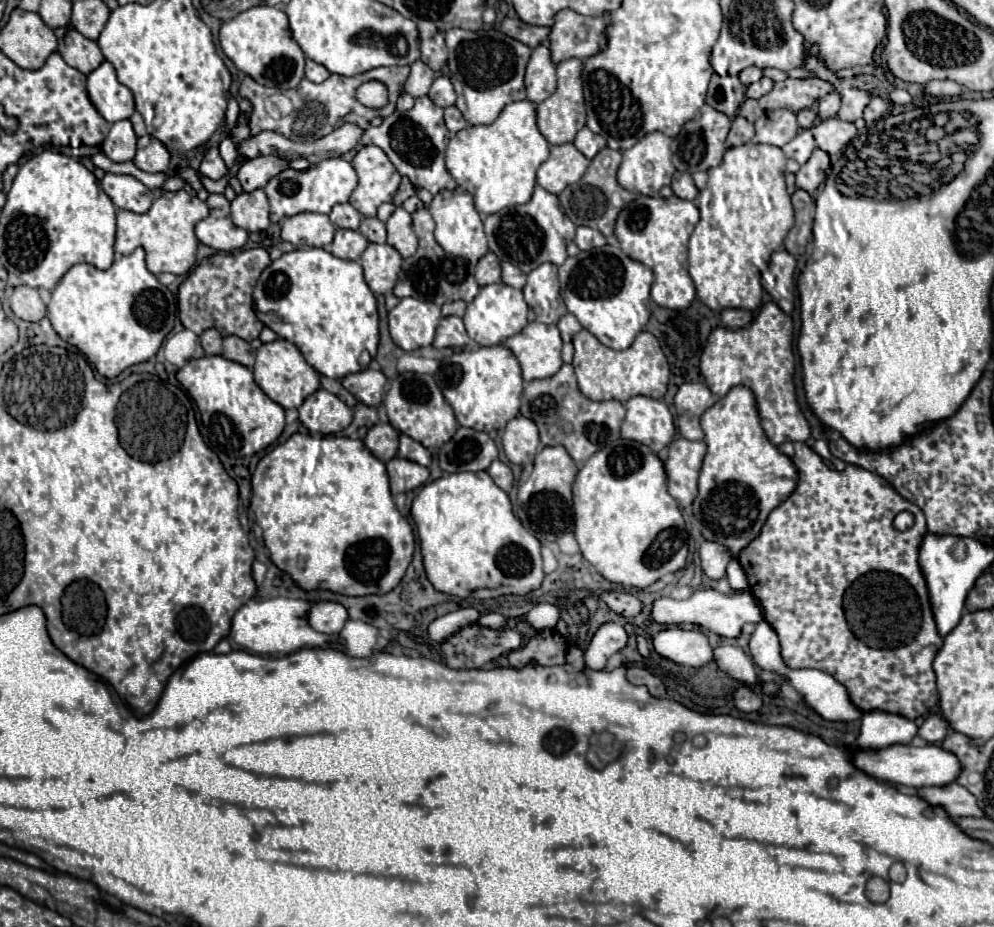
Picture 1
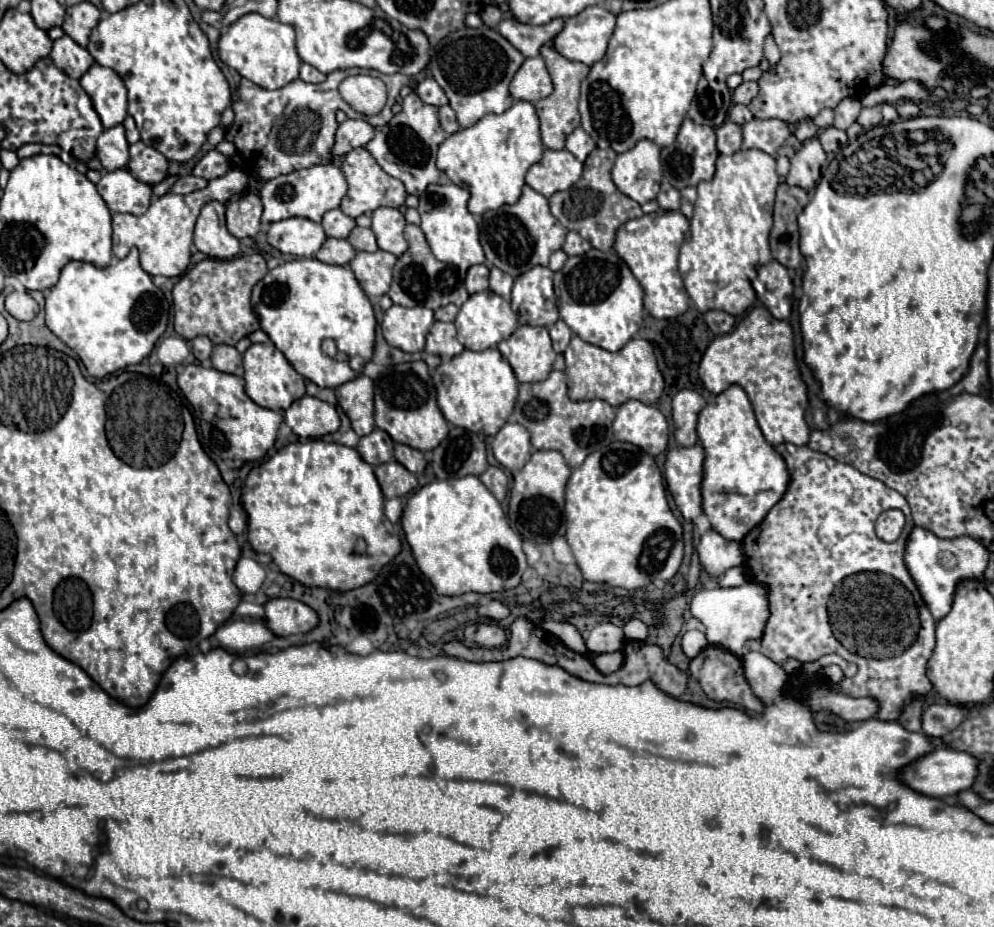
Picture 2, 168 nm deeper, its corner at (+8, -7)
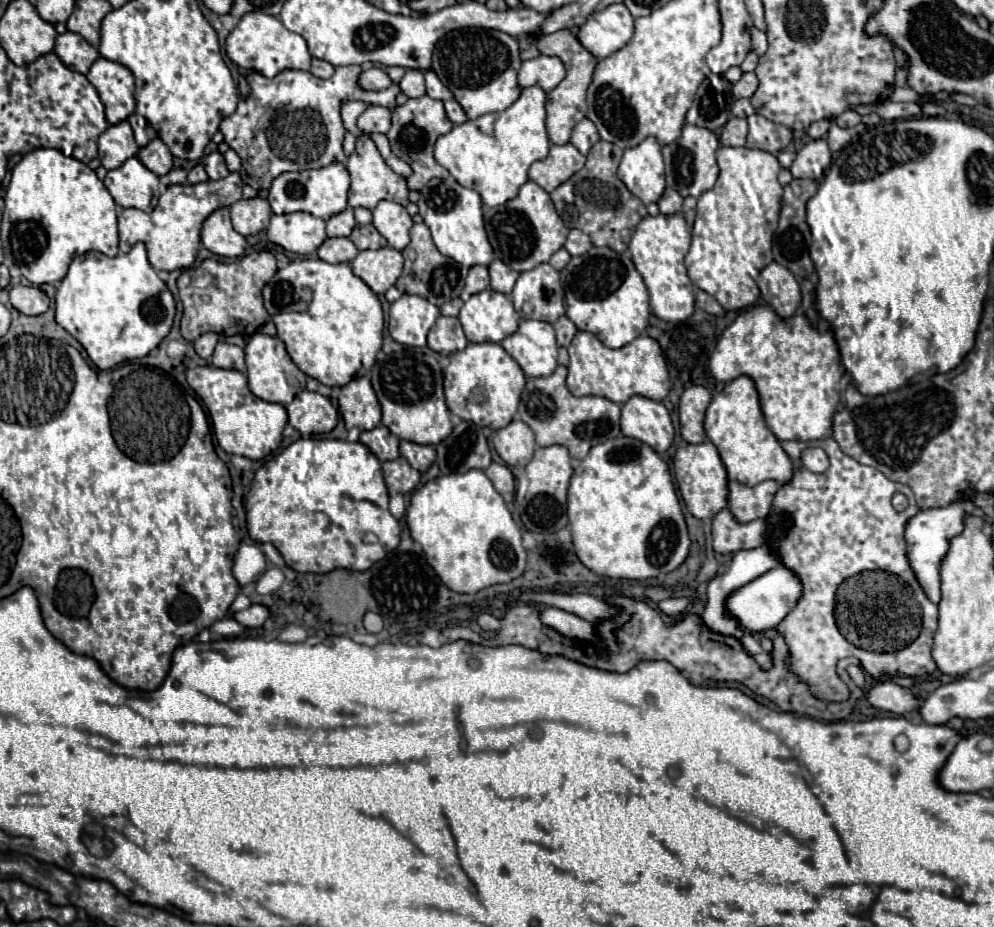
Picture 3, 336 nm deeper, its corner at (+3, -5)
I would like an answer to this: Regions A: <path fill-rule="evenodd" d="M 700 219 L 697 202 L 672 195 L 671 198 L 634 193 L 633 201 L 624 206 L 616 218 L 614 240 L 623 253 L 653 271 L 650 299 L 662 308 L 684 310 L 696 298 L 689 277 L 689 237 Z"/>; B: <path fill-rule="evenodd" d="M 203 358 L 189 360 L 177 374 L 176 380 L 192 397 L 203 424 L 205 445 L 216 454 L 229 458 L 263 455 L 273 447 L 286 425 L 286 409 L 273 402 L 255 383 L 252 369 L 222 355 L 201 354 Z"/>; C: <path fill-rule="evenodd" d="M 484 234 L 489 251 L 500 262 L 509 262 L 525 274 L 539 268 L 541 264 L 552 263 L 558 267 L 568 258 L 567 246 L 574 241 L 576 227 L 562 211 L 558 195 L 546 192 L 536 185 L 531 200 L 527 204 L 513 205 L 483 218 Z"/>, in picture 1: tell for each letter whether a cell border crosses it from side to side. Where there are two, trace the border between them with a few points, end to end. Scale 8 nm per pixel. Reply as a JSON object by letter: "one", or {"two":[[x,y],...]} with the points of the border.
{"A":"one","B":"one","C":"one"}

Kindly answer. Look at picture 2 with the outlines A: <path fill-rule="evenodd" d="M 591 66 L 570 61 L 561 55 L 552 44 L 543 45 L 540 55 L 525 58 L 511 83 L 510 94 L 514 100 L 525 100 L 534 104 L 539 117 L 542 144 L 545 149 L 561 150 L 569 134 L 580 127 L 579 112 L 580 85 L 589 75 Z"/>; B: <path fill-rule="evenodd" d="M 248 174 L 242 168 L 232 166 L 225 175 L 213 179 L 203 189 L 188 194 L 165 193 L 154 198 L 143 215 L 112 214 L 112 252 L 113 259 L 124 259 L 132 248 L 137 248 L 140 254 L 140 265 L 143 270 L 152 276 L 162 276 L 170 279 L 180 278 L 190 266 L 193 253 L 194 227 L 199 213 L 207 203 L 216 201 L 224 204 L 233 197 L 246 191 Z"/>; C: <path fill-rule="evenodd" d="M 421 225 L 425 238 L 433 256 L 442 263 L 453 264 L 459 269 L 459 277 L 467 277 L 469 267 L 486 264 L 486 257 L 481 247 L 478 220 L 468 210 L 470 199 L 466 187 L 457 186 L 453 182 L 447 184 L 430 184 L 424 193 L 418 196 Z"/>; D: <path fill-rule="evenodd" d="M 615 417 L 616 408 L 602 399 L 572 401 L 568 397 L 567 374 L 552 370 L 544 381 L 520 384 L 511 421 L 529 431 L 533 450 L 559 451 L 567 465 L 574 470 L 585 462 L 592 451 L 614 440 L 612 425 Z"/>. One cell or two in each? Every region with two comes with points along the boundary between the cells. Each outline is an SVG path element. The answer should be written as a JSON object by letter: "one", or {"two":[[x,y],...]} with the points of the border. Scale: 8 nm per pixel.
{"A":{"two":[[540,55],[553,87],[549,94],[540,98],[534,104]]},"B":"one","C":"one","D":"one"}

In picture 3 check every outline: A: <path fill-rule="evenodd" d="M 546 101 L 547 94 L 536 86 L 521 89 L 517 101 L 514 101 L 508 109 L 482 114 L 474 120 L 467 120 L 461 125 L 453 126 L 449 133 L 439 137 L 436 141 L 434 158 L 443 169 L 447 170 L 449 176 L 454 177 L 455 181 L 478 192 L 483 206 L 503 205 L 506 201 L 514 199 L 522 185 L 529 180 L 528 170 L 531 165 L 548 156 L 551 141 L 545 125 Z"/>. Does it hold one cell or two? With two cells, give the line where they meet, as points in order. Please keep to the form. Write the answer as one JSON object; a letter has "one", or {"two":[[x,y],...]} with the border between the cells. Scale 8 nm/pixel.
{"A":"one"}

